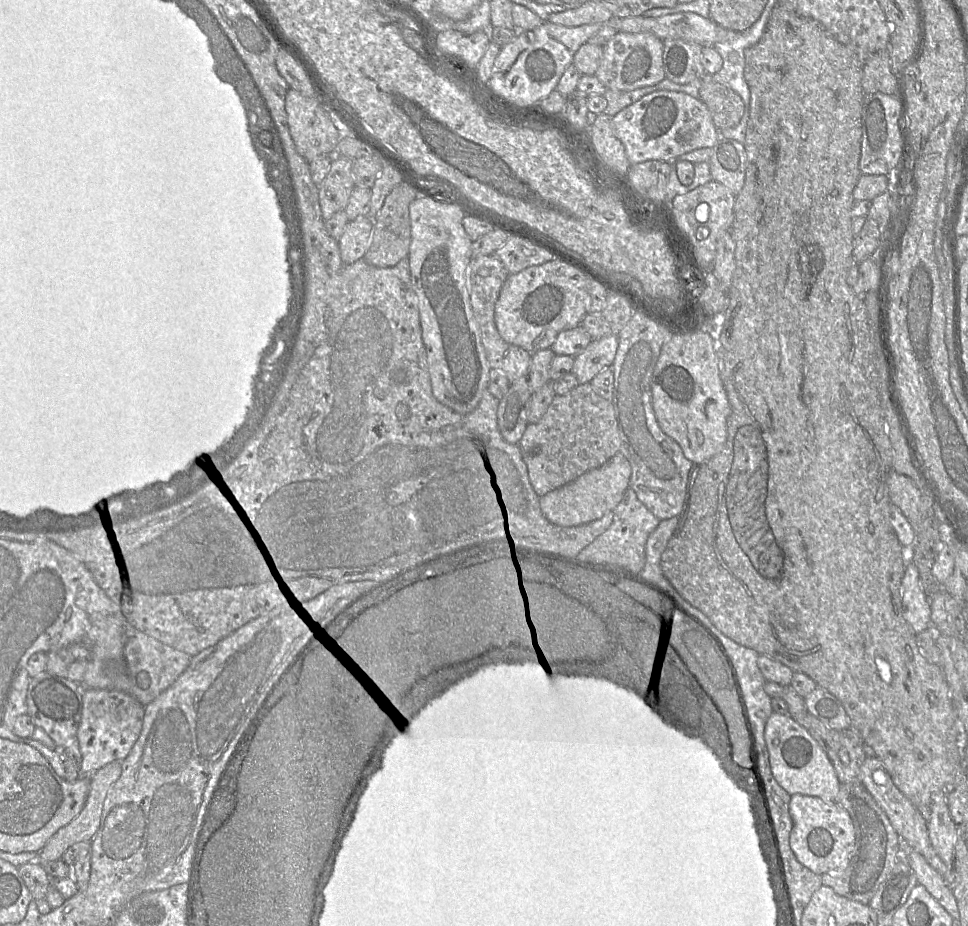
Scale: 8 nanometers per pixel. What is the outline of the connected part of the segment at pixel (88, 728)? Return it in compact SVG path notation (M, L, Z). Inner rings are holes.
M82 687L82 713L76 737L81 751L79 777L91 776L104 765L124 759L142 727L144 706L124 692Z

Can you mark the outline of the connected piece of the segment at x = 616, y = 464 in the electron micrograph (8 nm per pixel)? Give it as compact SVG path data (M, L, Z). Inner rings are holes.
M617 453L604 465L592 469L574 481L541 496L540 508L544 517L551 523L571 527L600 519L612 512L630 488L631 466L627 459Z

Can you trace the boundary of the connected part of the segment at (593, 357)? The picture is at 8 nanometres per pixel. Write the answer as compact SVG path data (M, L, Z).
M618 335L595 339L577 355L572 373L579 384L590 383L602 370L611 368L618 348Z

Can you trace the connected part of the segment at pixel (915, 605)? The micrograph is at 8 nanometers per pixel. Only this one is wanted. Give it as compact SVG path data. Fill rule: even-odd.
M912 561L906 564L901 581L901 605L902 615L915 635L931 628L930 599L922 590Z

